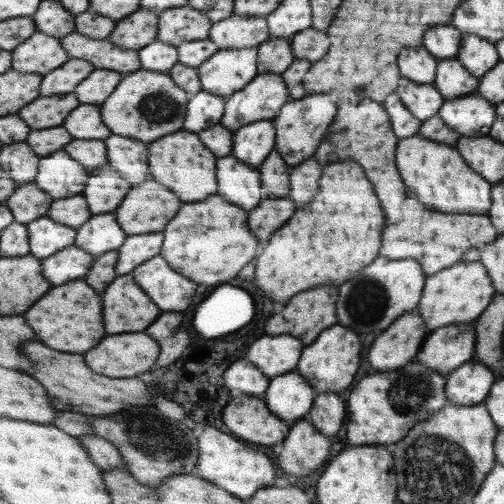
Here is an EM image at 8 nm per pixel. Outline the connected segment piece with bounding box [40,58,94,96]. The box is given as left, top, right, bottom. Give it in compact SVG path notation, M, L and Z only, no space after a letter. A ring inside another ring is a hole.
M69 58L64 68L56 68L44 76L44 84L40 84L40 96L68 94L72 92L88 74L91 74L93 64L88 60Z

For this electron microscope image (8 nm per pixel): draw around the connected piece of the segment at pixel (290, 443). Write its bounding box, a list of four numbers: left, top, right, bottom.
[277,420,330,476]

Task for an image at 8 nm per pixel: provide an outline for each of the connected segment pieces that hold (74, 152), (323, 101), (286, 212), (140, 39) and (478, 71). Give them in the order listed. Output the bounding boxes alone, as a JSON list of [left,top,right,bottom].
[[62,139,108,172],[273,94,336,167],[248,194,294,243],[107,6,159,50],[457,34,501,79]]

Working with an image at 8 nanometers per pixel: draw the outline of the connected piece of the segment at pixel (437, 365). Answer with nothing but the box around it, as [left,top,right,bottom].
[416,322,475,376]

